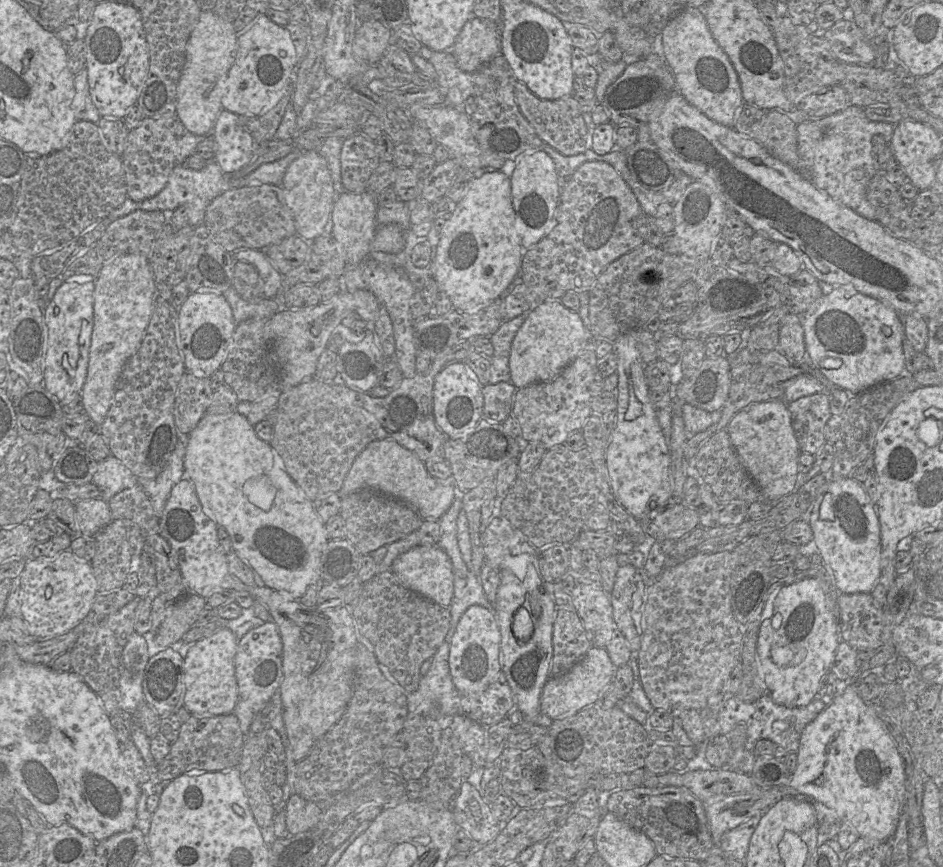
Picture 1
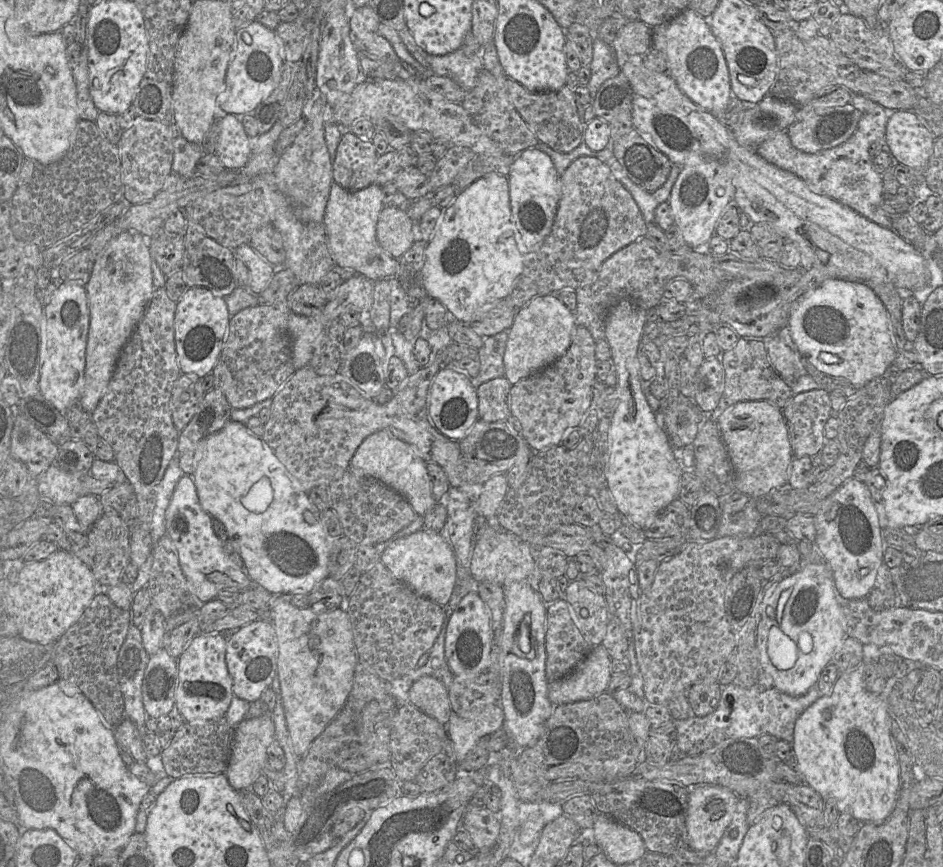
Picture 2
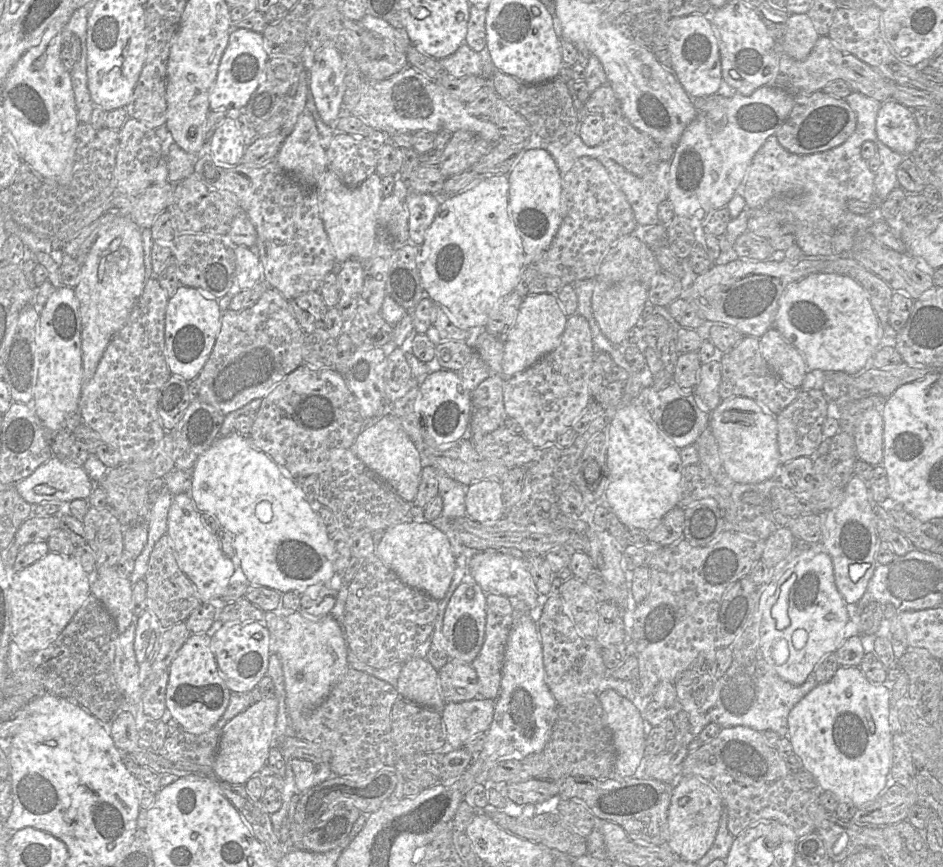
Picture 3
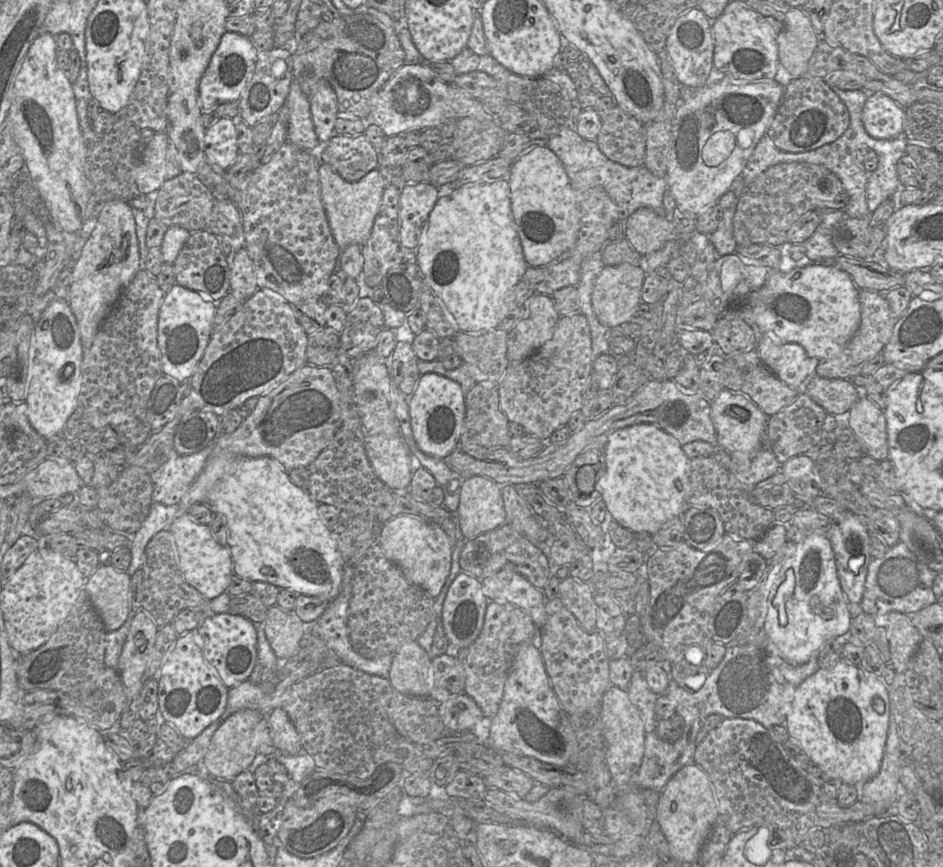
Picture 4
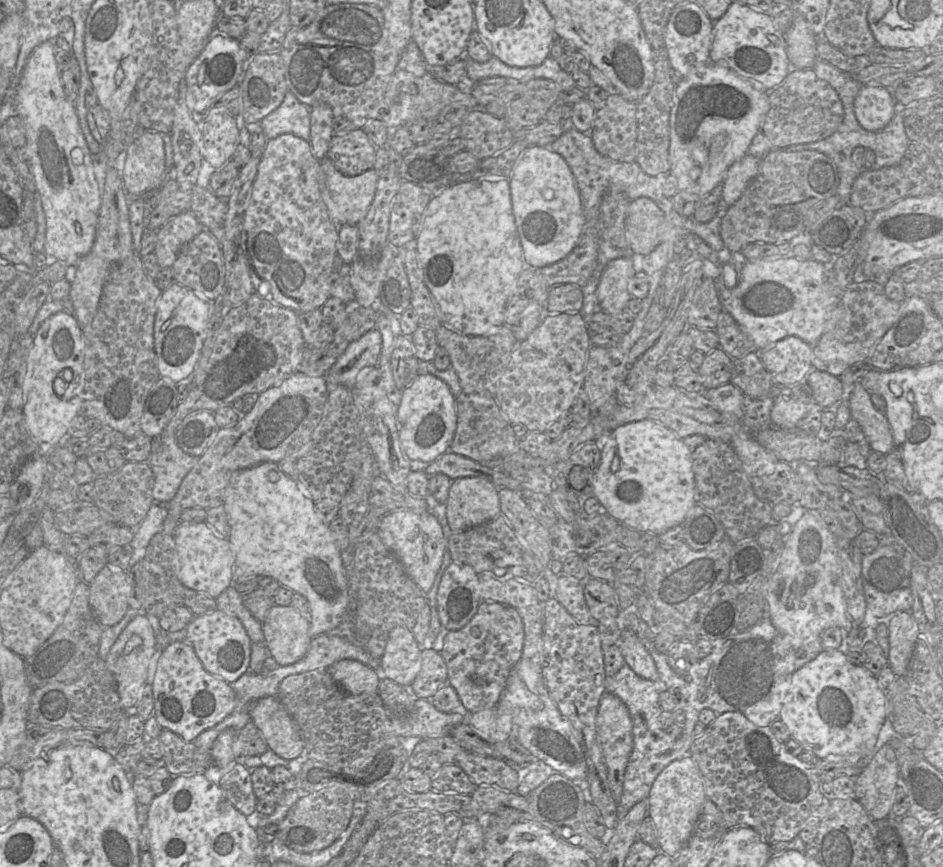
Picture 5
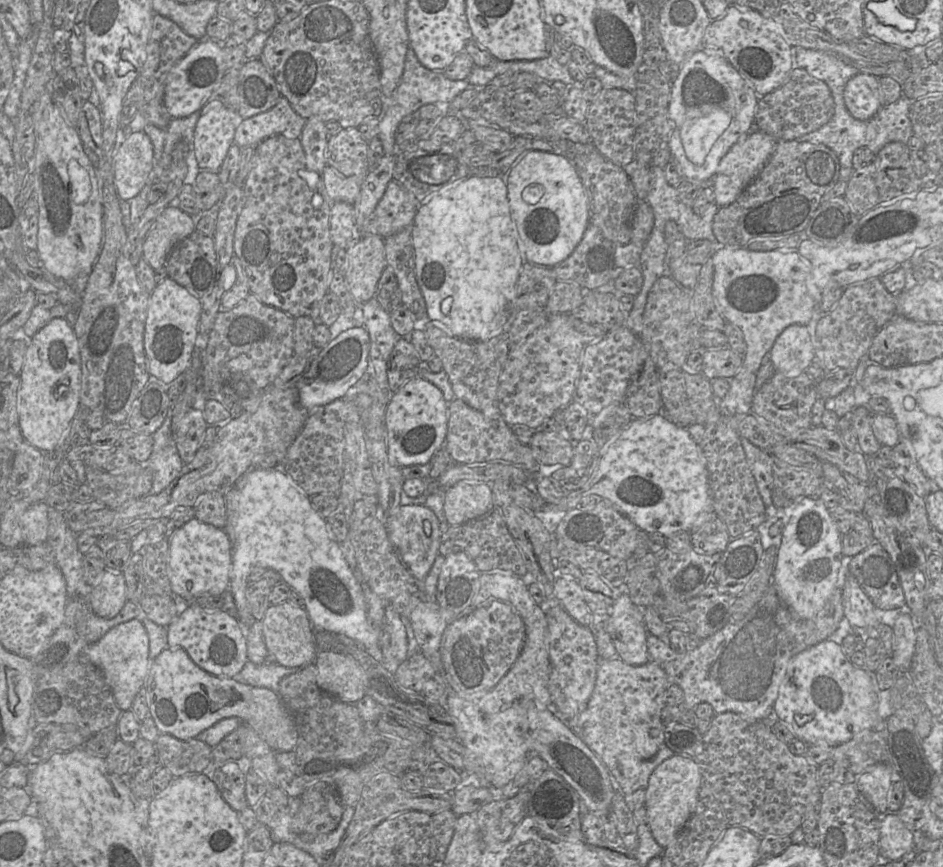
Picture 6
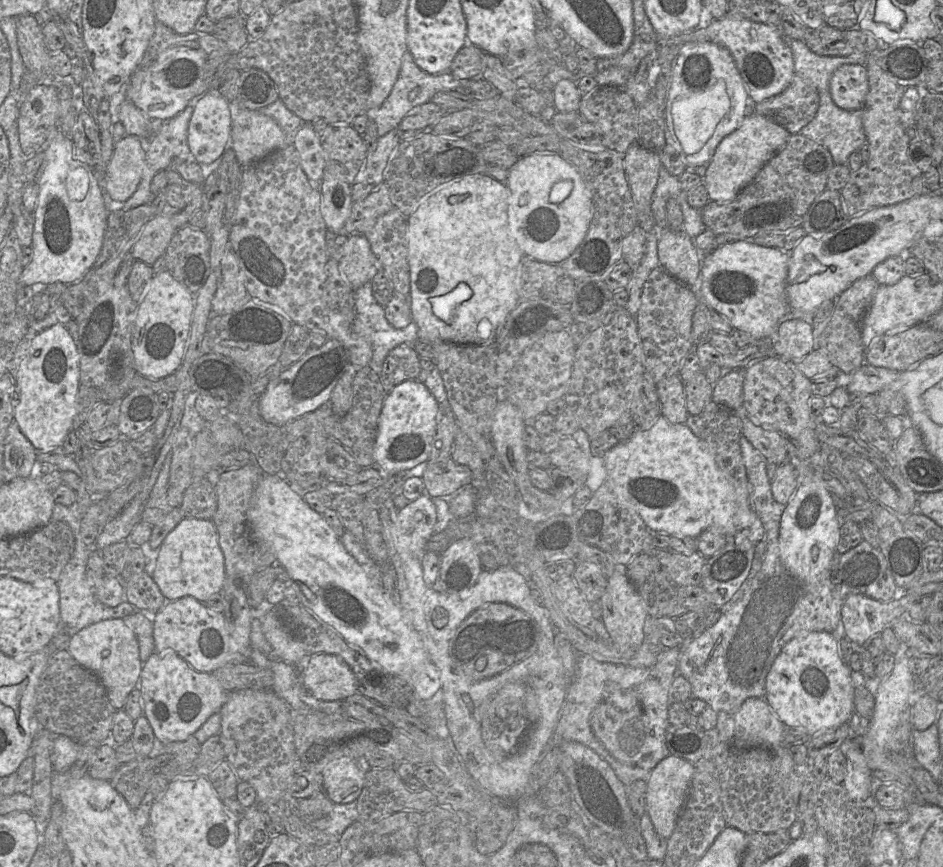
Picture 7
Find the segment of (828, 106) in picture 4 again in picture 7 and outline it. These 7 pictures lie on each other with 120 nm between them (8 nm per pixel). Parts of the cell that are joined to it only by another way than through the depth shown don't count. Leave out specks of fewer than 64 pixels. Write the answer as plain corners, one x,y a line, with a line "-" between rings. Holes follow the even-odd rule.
795,74
780,94
751,107
752,113
772,119
792,135
798,134
816,115
819,93
810,81

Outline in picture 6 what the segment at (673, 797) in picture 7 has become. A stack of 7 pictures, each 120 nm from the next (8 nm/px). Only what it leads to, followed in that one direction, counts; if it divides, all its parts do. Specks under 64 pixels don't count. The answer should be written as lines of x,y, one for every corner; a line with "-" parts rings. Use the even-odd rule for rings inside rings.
674,755
662,762
650,776
646,788
648,824
651,832
664,849
668,847
694,813
702,775
696,761
685,755

